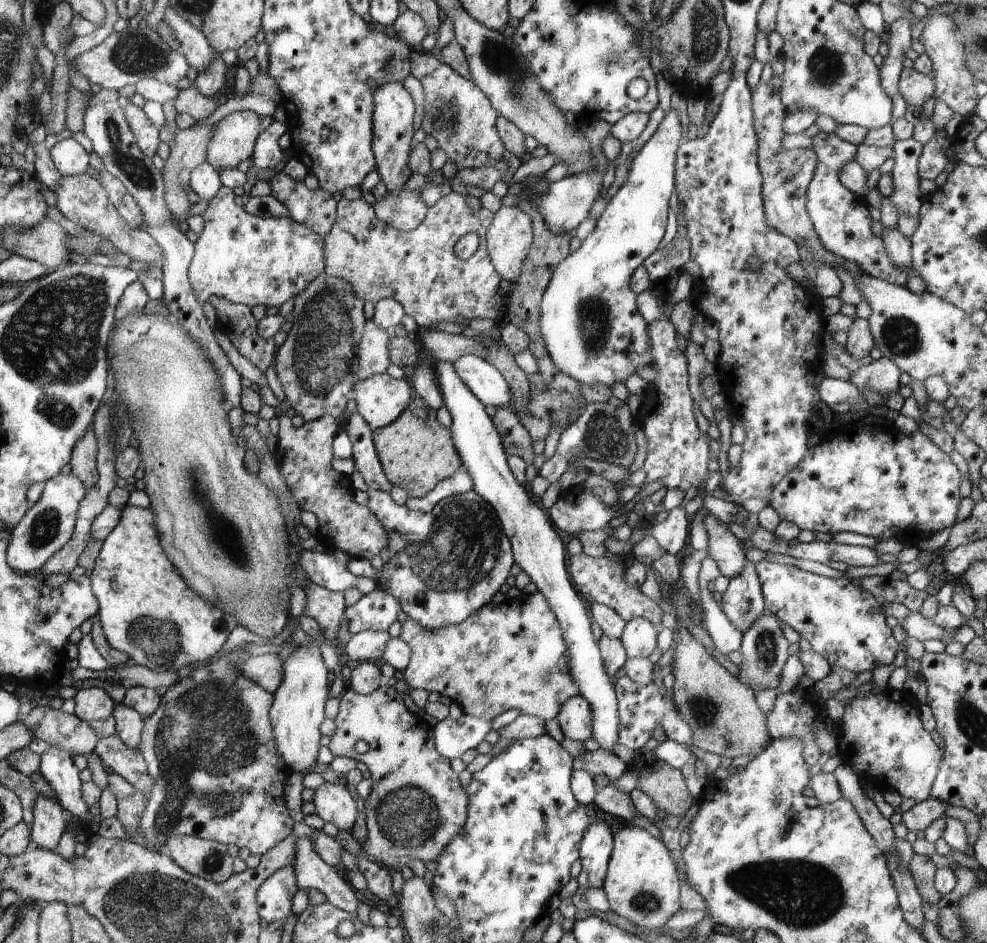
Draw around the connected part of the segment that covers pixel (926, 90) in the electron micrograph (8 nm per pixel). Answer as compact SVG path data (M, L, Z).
M904 67L898 90L908 105L922 106L926 100L935 97L935 81L932 75L924 75L914 68Z

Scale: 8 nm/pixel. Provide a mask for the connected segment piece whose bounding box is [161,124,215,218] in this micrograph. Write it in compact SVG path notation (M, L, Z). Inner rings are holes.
M206 126L202 128L190 127L189 129L180 129L175 135L173 143L170 143L171 147L169 158L165 161L164 167L161 169L163 176L163 183L165 186L165 203L168 210L176 217L188 216L188 208L190 203L188 202L188 178L192 178L192 170L195 166L202 164L207 157L207 146L210 144L210 139L213 133L213 126Z

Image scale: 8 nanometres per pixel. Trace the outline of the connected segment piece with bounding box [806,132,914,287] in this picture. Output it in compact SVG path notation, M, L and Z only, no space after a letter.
M819 132L813 138L812 149L817 154L817 167L807 188L806 208L820 242L830 253L856 264L867 275L905 287L914 273L892 263L883 241L872 232L873 220L865 197L851 192L839 180L838 171L854 160L857 146L834 133Z

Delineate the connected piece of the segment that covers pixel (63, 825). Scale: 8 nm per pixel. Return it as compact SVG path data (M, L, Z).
M38 795L33 806L32 845L56 850L64 831L69 828L70 813L61 807L58 800Z

